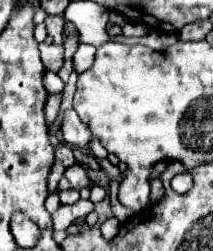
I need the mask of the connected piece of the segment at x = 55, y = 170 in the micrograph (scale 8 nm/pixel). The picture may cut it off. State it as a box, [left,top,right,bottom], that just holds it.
[47,141,76,193]

